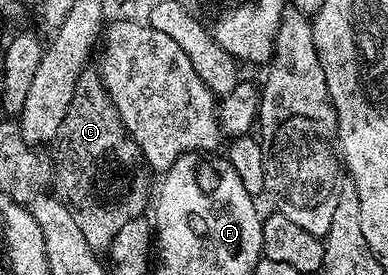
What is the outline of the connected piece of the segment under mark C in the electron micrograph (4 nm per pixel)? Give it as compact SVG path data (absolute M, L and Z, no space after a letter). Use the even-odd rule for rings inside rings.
M87 66L75 82L72 102L68 102L68 114L64 114L64 122L60 122L53 148L53 195L62 201L68 214L72 214L88 246L96 253L105 253L116 234L120 234L128 222L139 219L145 208L147 211L152 200L152 172L110 101L97 67ZM102 168L118 168L118 192L110 189Z

